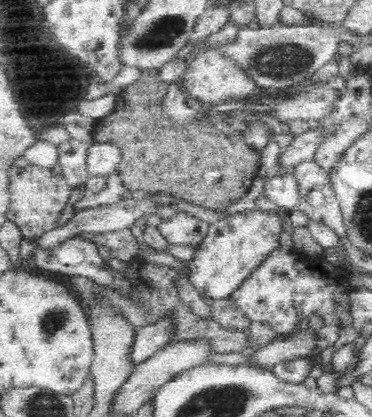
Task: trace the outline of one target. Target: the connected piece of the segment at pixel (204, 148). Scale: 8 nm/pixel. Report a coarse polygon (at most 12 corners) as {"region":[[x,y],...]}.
{"region":[[141,70],[95,143],[120,148],[131,193],[208,210],[242,198],[261,152],[242,131],[162,114],[171,85]]}

